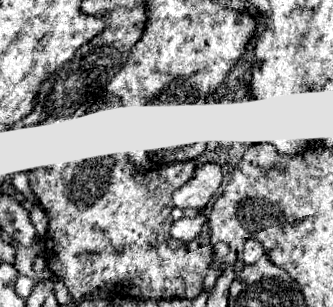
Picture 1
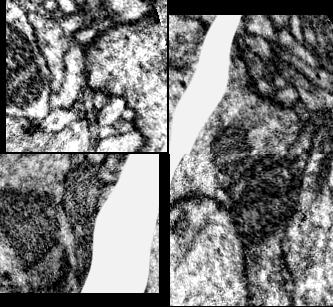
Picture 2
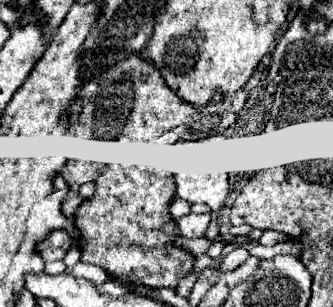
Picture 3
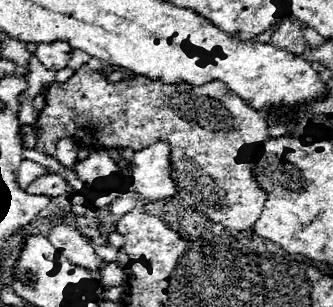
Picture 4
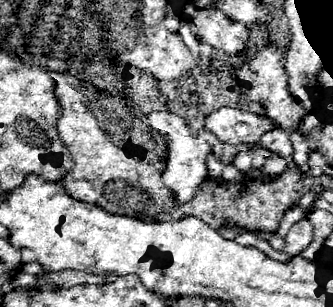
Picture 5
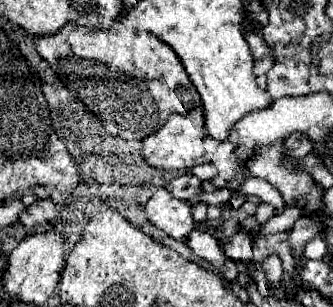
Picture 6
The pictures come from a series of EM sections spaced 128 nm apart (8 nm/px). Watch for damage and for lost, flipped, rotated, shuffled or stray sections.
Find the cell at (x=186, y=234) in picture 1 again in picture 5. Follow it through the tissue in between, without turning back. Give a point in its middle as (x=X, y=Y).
(x=233, y=125)

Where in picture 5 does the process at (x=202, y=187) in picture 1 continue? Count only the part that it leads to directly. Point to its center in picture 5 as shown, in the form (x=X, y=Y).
(x=189, y=149)

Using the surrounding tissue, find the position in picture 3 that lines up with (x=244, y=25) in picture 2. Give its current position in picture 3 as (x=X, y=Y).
(x=53, y=244)

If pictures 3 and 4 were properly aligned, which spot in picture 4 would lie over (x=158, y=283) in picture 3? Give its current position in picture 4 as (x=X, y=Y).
(x=39, y=157)

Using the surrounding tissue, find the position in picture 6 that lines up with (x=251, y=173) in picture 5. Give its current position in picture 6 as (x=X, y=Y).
(x=199, y=208)

